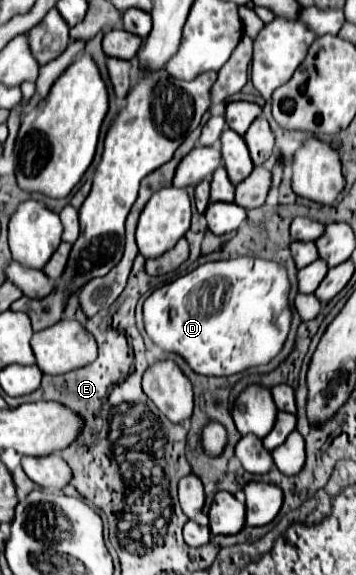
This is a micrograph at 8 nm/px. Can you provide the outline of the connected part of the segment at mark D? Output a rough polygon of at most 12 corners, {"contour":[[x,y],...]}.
{"contour":[[204,263],[144,301],[194,373],[266,365],[292,325],[286,267]]}

